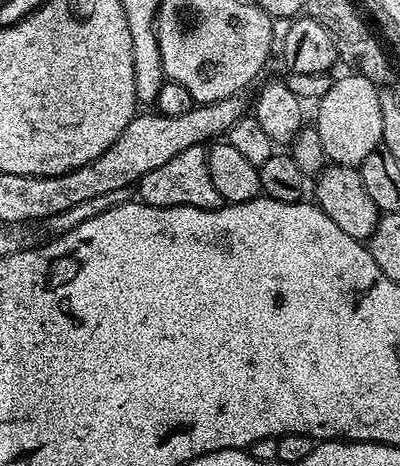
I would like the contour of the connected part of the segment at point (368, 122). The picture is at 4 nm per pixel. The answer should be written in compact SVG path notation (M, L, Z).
M345 73L340 77L334 78L331 89L327 89L327 93L316 104L317 120L315 126L319 133L320 139L323 141L323 149L325 150L325 158L330 164L339 167L355 167L360 168L363 157L367 157L367 153L371 153L371 149L382 146L381 134L383 133L382 118L380 113L380 99L378 84L373 83L365 75L356 73Z

